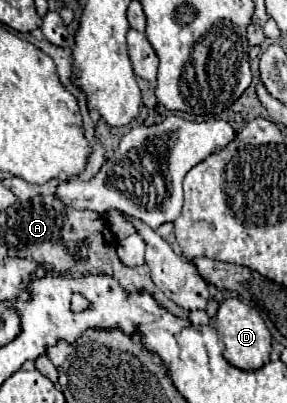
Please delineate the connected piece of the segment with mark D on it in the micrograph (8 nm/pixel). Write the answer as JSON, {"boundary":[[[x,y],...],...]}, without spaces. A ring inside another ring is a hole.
{"boundary":[[[229,298],[219,306],[217,312],[217,334],[219,340],[225,344],[225,360],[239,368],[239,370],[257,370],[261,366],[265,366],[269,362],[269,354],[271,354],[271,334],[263,322],[263,318],[259,316],[259,312],[247,304],[243,304],[237,298]]]}

